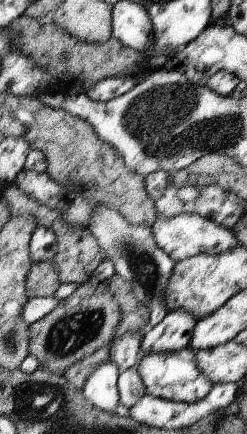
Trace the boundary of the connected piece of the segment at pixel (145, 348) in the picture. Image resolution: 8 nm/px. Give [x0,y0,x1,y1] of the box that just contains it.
[142,309,196,354]

